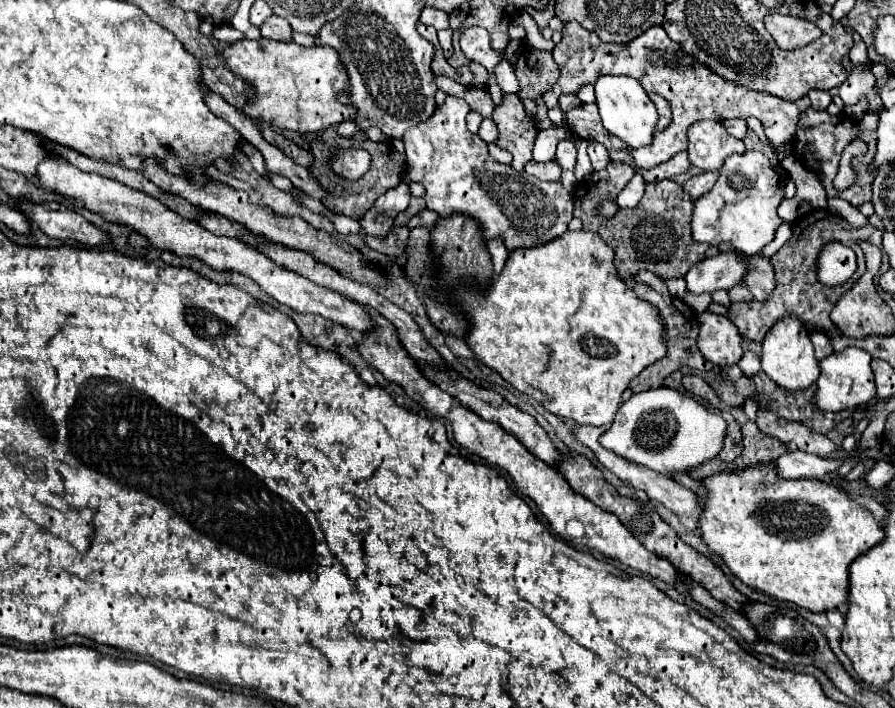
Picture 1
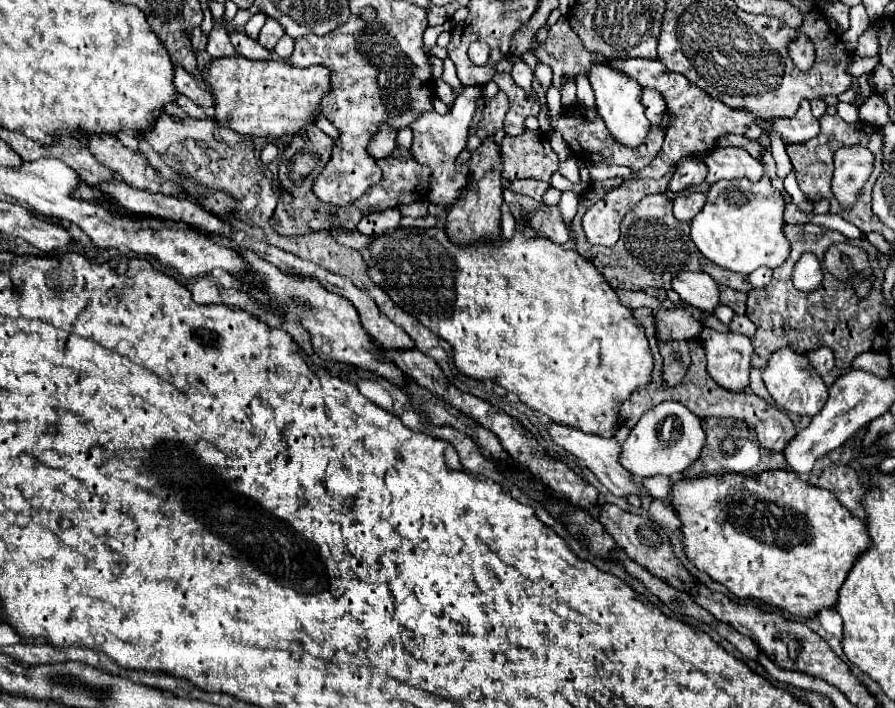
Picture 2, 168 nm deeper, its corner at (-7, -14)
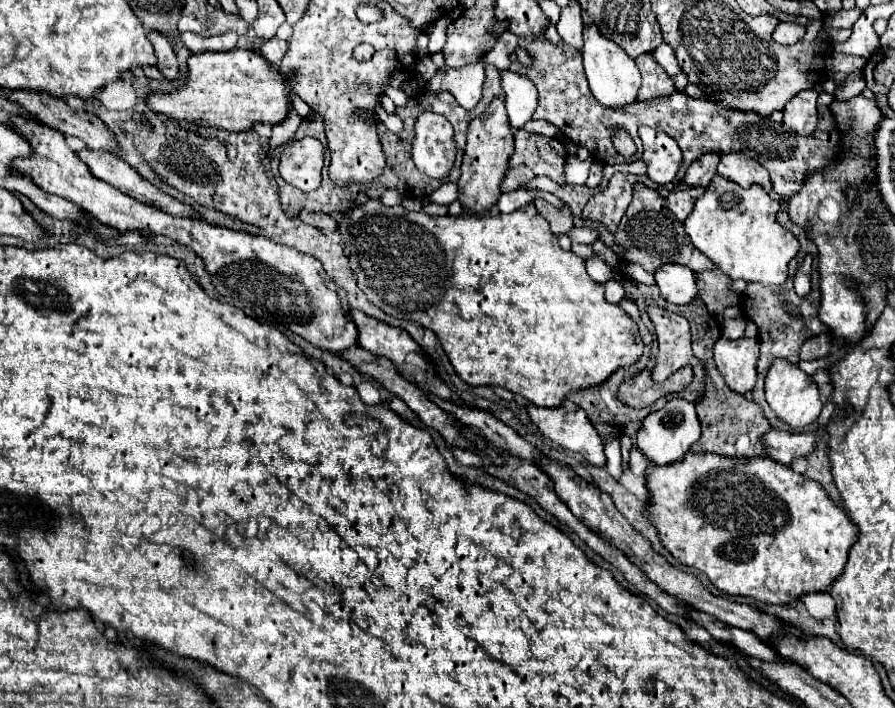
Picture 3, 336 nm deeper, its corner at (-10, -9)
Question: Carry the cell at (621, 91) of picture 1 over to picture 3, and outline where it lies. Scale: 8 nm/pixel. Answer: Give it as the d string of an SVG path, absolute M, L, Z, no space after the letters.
M589 24L583 28L583 66L585 66L585 74L591 86L593 96L603 104L603 106L627 106L633 104L637 100L637 90L641 86L641 74L635 66L635 62L617 46L613 44L609 38L605 38L597 24Z

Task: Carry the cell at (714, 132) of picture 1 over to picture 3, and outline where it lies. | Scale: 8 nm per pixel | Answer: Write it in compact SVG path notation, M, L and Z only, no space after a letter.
M729 152L729 154L721 154L721 162L719 162L719 170L721 176L731 178L733 182L737 182L743 188L749 188L753 184L763 186L763 190L771 190L771 180L769 180L769 172L753 162L749 156L739 154L739 152Z

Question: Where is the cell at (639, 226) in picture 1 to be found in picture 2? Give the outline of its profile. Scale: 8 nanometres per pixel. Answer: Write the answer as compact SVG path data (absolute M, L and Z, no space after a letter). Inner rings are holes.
M596 183L580 195L578 213L572 219L572 229L576 233L576 251L580 255L584 255L586 259L590 259L596 265L596 269L606 275L606 281L614 289L626 289L626 291L638 291L638 289L648 289L648 287L668 289L672 279L678 277L680 273L686 273L686 271L704 271L704 273L712 275L718 283L726 283L728 287L732 287L736 291L750 293L752 289L756 289L754 285L750 285L746 275L734 275L732 271L726 271L724 267L718 267L716 263L710 263L702 257L698 247L694 247L694 243L690 241L690 235L688 235L690 225L684 221L678 221L672 215L672 201L668 199L668 195L664 195L664 193L646 195L646 199L642 199L624 217L622 235L620 235L618 243L610 249L596 247L596 245L588 243L588 239L582 231L584 195L596 195ZM670 237L676 237L676 245L672 245L672 249L670 249ZM670 271L674 271L674 273L670 273Z

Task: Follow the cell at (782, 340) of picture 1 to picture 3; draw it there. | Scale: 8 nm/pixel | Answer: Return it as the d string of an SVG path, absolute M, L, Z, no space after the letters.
M775 360L773 366L769 368L765 378L765 400L771 406L771 410L777 414L777 418L795 428L813 424L823 408L819 388L813 382L813 378L805 374L797 364L791 364L787 360Z

